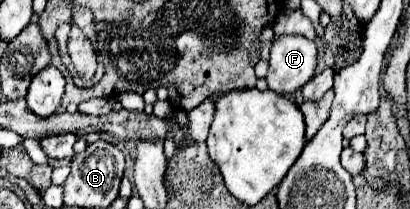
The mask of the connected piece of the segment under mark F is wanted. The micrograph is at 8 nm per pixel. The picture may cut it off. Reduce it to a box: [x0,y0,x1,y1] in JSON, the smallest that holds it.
[266,35,316,93]

